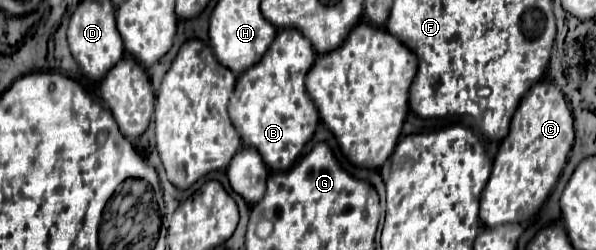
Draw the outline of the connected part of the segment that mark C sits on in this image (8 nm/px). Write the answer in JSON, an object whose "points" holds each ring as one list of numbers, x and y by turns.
{"points":[[541,79,523,95,523,99,511,119,509,135,499,145,499,151,493,161,491,177,481,193,479,219,487,227,495,227,495,225,503,225,503,223,521,223,521,221,529,219,533,213,537,213,539,207,543,205,543,201,547,199,549,191,557,183,559,173,565,167,567,153,569,153,571,145,573,145,573,115,565,101,565,95,555,85,555,81]]}

